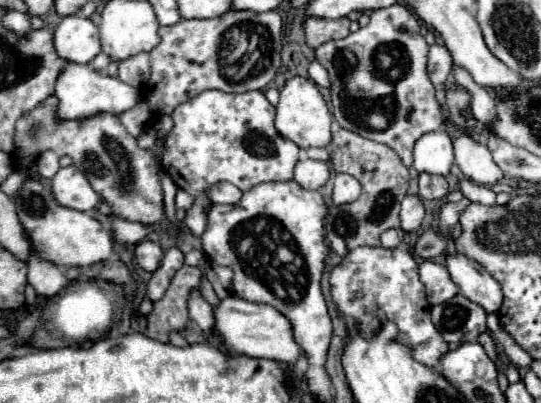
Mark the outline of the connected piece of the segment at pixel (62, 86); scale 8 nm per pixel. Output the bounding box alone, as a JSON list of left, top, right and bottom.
[56,62,142,120]

